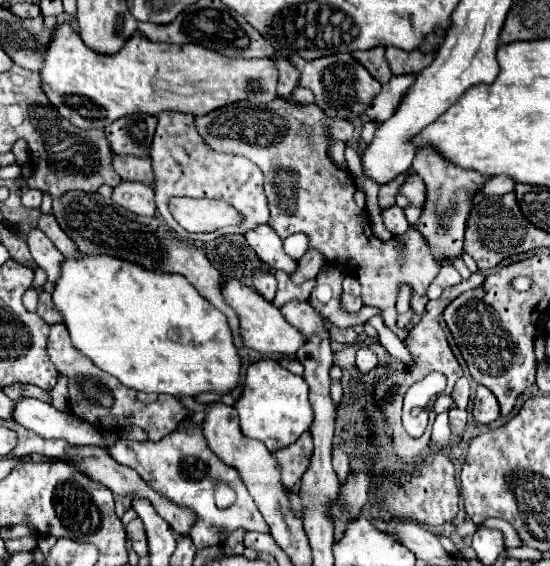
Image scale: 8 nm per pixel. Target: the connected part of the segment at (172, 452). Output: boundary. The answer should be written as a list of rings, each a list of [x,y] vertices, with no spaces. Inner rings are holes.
[[[200,424],[178,428],[158,442],[152,442],[152,440],[134,442],[134,440],[118,438],[114,444],[106,446],[106,450],[118,464],[134,468],[140,474],[140,478],[148,482],[148,486],[152,486],[158,494],[164,494],[178,506],[188,506],[196,510],[198,520],[190,534],[196,550],[224,542],[228,534],[234,532],[236,528],[244,528],[246,532],[268,532],[268,524],[264,522],[260,510],[256,510],[256,504],[252,502],[252,496],[248,494],[244,482],[240,482],[240,476],[230,466],[224,466],[224,462],[220,462],[220,458],[212,454]],[[216,480],[230,482],[230,488],[234,488],[234,492],[238,494],[232,506],[228,508],[216,506],[214,502]]]

